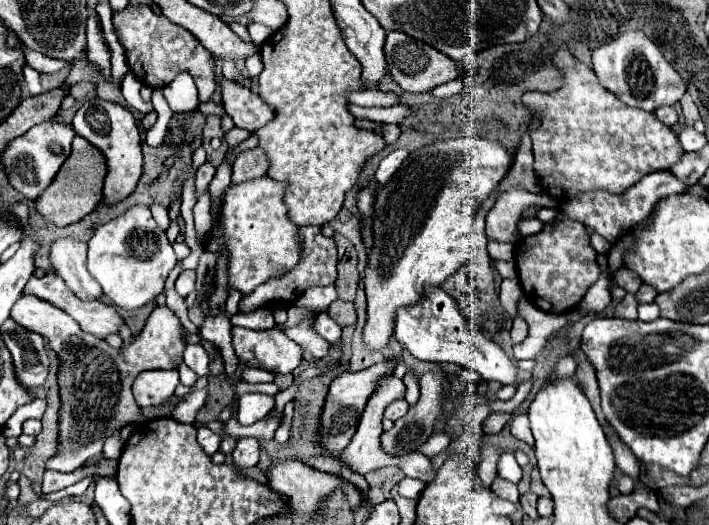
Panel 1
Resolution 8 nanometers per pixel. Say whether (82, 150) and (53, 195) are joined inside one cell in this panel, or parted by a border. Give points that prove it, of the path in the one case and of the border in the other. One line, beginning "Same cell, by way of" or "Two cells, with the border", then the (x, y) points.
Same cell, by way of (73, 175)

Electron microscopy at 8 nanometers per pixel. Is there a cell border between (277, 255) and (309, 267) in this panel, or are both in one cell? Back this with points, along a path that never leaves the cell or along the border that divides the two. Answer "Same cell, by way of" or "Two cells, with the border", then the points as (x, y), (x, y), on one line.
Two cells, with the border (243, 296), (253, 294), (257, 287), (269, 282), (271, 279), (289, 274), (300, 263), (302, 257), (300, 226)

